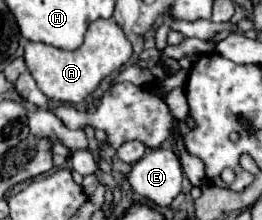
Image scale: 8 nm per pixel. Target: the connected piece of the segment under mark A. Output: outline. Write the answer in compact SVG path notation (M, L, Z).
M97 20L91 22L85 32L85 42L73 50L63 52L59 48L29 42L25 46L25 64L37 82L39 90L53 102L81 104L87 96L95 92L103 78L119 70L131 58L131 42L125 38L121 26L115 20Z

